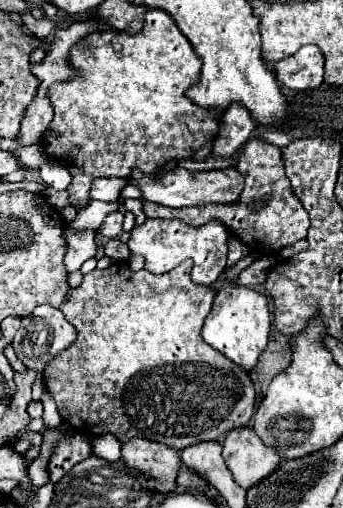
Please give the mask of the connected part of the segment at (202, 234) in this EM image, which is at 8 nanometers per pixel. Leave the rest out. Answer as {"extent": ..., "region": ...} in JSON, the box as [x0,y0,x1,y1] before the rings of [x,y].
{"extent":[129,219,227,285],"region":[[[147,219],[143,225],[137,225],[129,237],[131,255],[145,257],[145,269],[161,275],[175,269],[185,259],[193,261],[191,279],[199,285],[213,285],[225,271],[227,261],[227,229],[221,223],[207,223],[203,227],[191,227],[179,219]]]}

